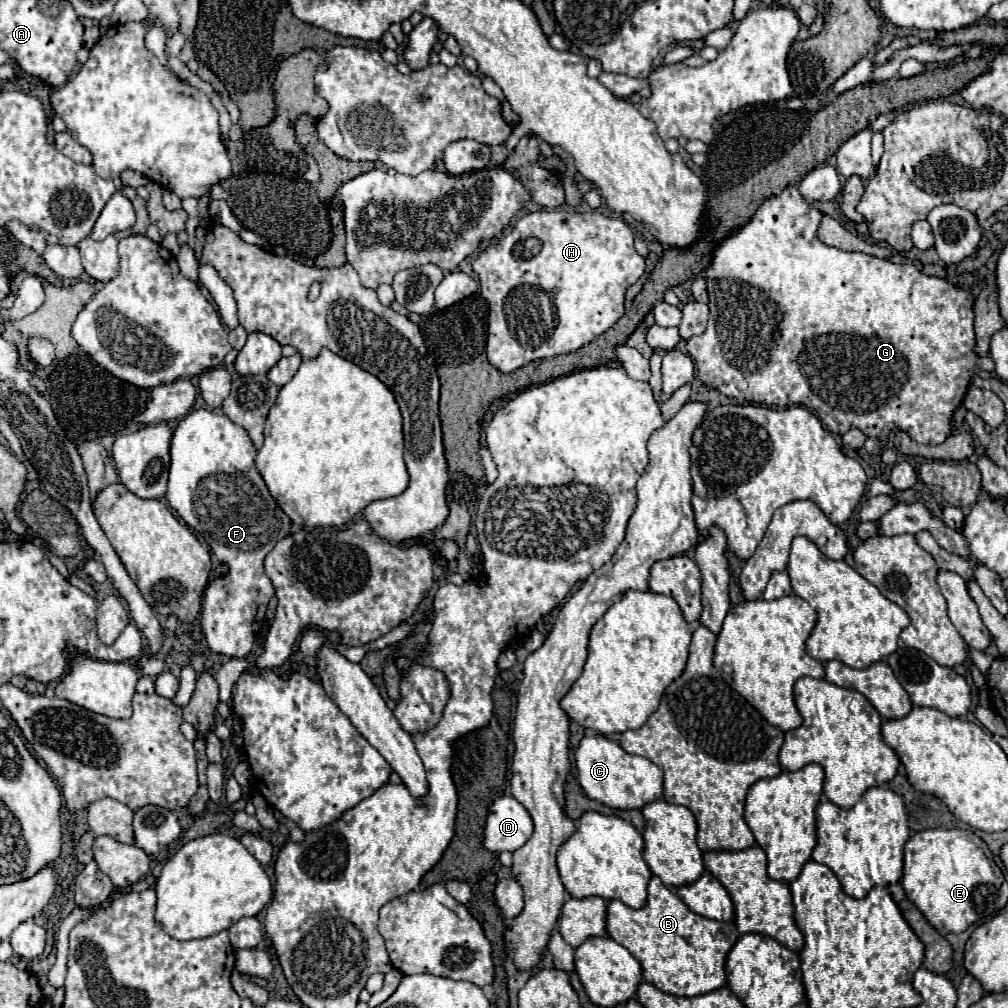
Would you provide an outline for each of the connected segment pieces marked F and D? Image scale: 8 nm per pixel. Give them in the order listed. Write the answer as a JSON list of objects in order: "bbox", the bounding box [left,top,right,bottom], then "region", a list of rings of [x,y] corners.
[{"bbox":[167,410,291,656],"region":[[[193,410],[189,412],[179,426],[175,428],[171,440],[171,468],[169,468],[169,484],[167,484],[167,502],[169,506],[187,522],[189,528],[199,532],[219,562],[229,566],[227,578],[215,578],[207,586],[207,594],[201,600],[201,628],[207,640],[207,646],[223,656],[245,656],[251,652],[259,630],[265,624],[265,610],[275,588],[267,574],[263,572],[263,558],[273,550],[273,546],[285,538],[291,530],[289,516],[277,506],[271,498],[261,474],[255,468],[255,448],[249,440],[245,428],[233,424],[223,412],[213,410]]]},{"bbox":[485,798,533,854],"region":[[[497,798],[487,816],[485,824],[485,848],[499,854],[503,850],[515,852],[533,834],[533,820],[529,812],[513,798]]]}]

